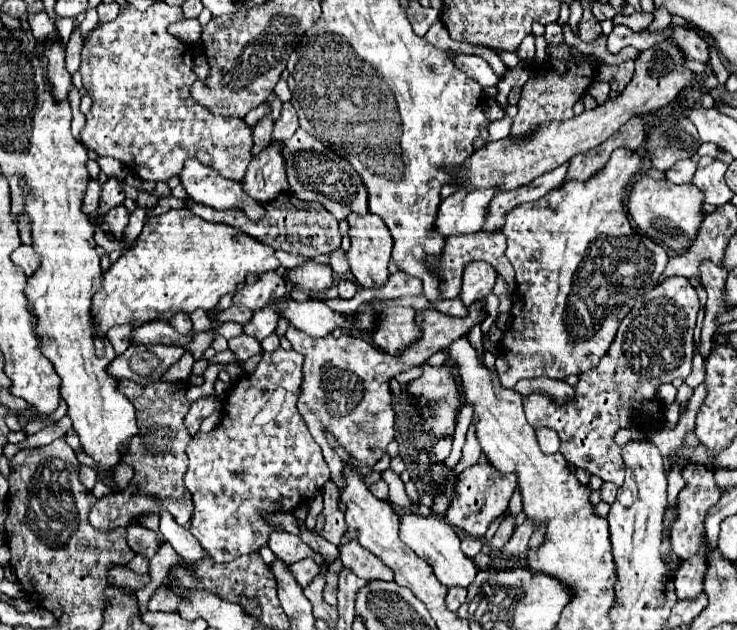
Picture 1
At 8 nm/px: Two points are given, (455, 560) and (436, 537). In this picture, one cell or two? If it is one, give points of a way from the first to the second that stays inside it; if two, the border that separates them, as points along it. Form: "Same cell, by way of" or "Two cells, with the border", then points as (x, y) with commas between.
Same cell, by way of (445, 549)

